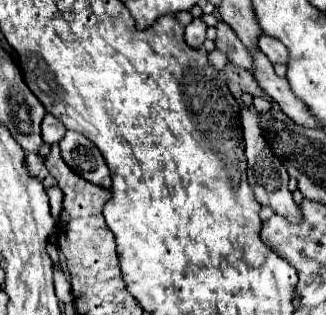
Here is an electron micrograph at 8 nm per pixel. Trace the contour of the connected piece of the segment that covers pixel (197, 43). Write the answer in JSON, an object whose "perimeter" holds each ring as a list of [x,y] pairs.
{"perimeter":[[[193,18],[193,22],[185,28],[185,42],[191,46],[191,48],[201,48],[203,42],[205,42],[205,22],[201,18]]]}

